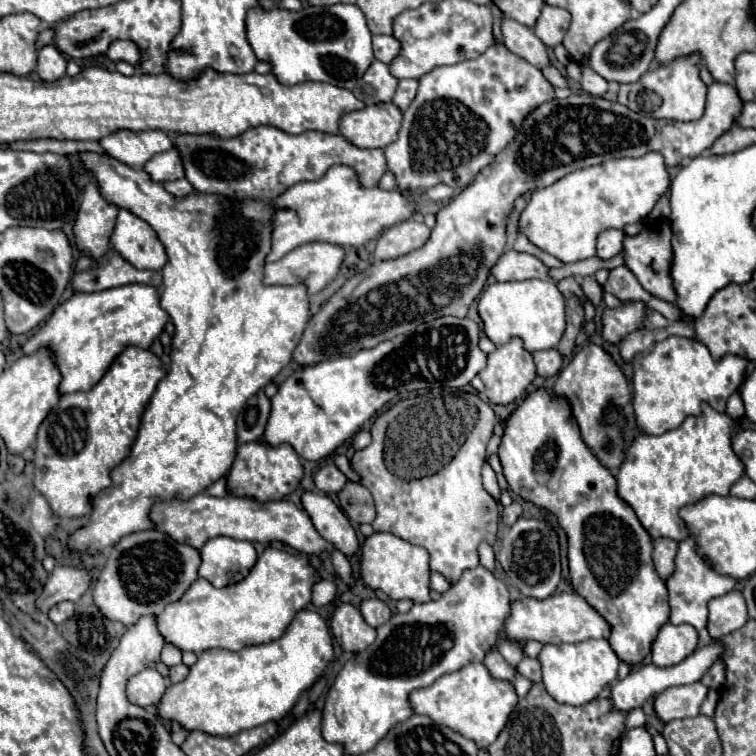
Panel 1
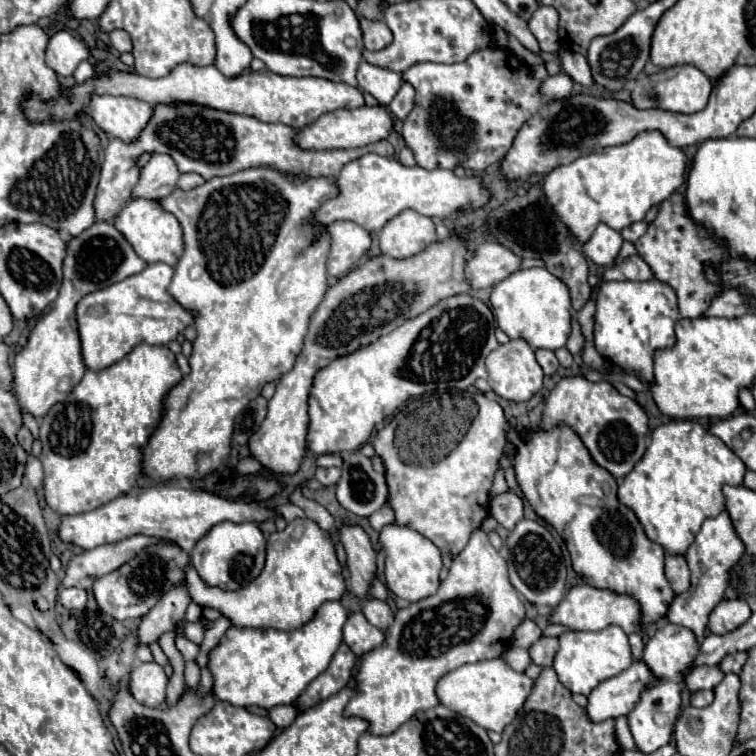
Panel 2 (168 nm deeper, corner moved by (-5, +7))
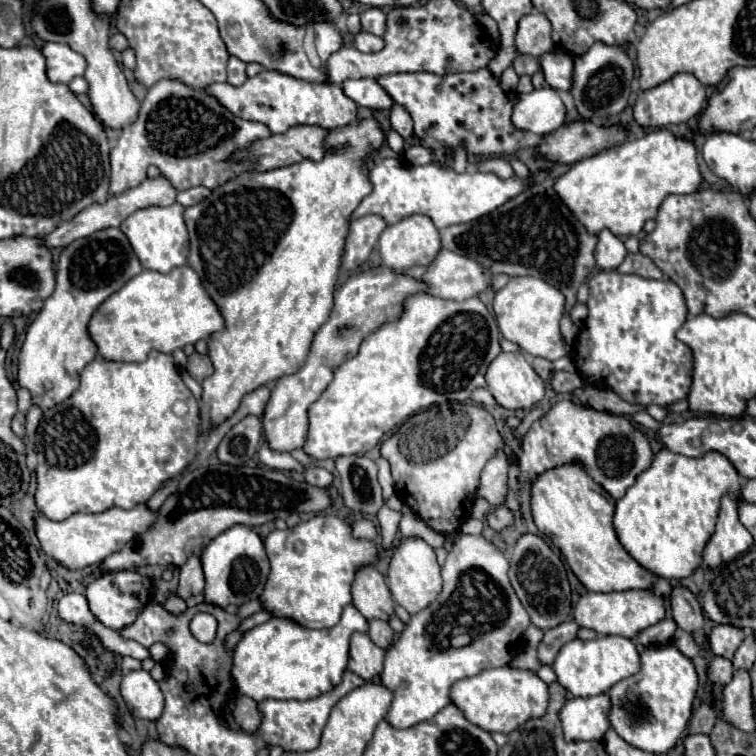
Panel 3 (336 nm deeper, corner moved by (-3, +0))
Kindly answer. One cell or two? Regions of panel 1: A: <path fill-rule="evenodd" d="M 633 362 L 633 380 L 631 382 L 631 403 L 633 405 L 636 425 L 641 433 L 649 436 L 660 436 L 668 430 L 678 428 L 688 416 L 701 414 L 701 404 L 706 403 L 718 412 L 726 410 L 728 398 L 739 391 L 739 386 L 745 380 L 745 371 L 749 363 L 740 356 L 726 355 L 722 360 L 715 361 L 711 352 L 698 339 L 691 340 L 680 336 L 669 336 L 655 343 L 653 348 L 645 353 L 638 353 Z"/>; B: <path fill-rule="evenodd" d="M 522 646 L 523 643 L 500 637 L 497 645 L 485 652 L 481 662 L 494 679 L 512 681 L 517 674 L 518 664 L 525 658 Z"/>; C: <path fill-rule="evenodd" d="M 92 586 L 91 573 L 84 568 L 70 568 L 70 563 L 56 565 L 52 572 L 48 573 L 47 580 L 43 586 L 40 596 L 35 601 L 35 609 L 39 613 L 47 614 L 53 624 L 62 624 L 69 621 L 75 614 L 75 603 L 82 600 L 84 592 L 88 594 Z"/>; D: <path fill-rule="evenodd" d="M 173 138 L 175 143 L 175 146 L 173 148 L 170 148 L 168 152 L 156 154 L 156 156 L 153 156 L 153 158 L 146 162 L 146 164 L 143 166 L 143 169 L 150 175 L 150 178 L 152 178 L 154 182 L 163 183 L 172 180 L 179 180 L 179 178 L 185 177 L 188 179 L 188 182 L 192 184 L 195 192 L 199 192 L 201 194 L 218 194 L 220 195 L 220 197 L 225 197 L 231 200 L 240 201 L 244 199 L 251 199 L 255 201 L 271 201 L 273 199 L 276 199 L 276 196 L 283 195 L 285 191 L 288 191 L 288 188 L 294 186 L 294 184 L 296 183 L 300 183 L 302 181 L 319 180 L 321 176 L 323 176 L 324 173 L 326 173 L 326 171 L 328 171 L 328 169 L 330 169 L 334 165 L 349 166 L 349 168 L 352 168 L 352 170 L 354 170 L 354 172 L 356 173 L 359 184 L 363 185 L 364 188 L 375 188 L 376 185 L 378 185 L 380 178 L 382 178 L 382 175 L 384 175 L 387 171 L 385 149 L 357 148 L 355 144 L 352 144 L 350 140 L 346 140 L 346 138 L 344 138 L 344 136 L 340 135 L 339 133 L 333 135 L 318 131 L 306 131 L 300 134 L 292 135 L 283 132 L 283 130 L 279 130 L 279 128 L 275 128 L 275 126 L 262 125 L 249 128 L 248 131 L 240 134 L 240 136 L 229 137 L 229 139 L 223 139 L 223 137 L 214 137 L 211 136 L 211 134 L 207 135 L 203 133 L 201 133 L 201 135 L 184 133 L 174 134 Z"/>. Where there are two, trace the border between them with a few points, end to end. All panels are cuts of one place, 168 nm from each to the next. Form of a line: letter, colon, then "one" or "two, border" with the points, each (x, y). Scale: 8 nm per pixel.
A: one
B: two, border (496, 646), (505, 661), (516, 669)
C: two, border (74, 603), (71, 600), (60, 600), (47, 613)
D: two, border (175, 145), (180, 155), (180, 162), (183, 165), (185, 176)

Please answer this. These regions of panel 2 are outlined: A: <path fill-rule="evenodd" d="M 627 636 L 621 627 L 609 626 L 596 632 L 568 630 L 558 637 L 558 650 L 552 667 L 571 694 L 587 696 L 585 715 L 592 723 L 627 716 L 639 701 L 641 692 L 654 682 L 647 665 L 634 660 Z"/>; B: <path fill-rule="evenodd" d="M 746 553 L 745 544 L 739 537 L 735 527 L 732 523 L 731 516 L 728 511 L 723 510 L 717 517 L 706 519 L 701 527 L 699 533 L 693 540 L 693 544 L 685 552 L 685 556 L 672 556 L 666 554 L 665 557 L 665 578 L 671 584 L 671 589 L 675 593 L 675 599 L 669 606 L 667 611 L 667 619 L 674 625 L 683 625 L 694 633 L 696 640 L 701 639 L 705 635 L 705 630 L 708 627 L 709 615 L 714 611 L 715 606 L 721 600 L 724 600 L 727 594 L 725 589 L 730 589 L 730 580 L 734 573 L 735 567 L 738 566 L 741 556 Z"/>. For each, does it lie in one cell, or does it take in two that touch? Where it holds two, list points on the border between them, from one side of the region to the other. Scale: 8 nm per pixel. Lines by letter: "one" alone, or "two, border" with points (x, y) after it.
A: two, border (634, 660), (618, 674), (605, 678), (586, 695)
B: two, border (685, 556), (684, 558), (689, 569), (690, 584), (684, 592), (676, 596)

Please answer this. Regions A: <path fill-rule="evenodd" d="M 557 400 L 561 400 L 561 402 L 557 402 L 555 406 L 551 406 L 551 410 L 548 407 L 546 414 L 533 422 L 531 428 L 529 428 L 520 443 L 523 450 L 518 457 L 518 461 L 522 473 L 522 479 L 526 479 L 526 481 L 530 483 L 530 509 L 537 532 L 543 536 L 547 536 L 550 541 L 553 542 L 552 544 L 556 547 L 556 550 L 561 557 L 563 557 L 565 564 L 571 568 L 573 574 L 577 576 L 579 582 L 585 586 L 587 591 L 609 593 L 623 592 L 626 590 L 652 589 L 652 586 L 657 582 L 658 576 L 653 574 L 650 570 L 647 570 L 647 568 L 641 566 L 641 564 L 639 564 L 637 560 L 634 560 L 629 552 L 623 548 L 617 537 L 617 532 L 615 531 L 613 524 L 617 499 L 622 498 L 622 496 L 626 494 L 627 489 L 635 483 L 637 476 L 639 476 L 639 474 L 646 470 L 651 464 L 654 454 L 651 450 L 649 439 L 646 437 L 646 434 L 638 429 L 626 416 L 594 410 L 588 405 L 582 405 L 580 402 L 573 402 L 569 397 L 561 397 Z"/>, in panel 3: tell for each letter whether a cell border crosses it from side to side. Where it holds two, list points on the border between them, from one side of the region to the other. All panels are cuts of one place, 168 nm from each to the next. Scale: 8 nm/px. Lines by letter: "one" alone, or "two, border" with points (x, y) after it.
A: two, border (529, 482), (545, 469), (555, 465), (567, 462), (578, 463), (616, 500)

